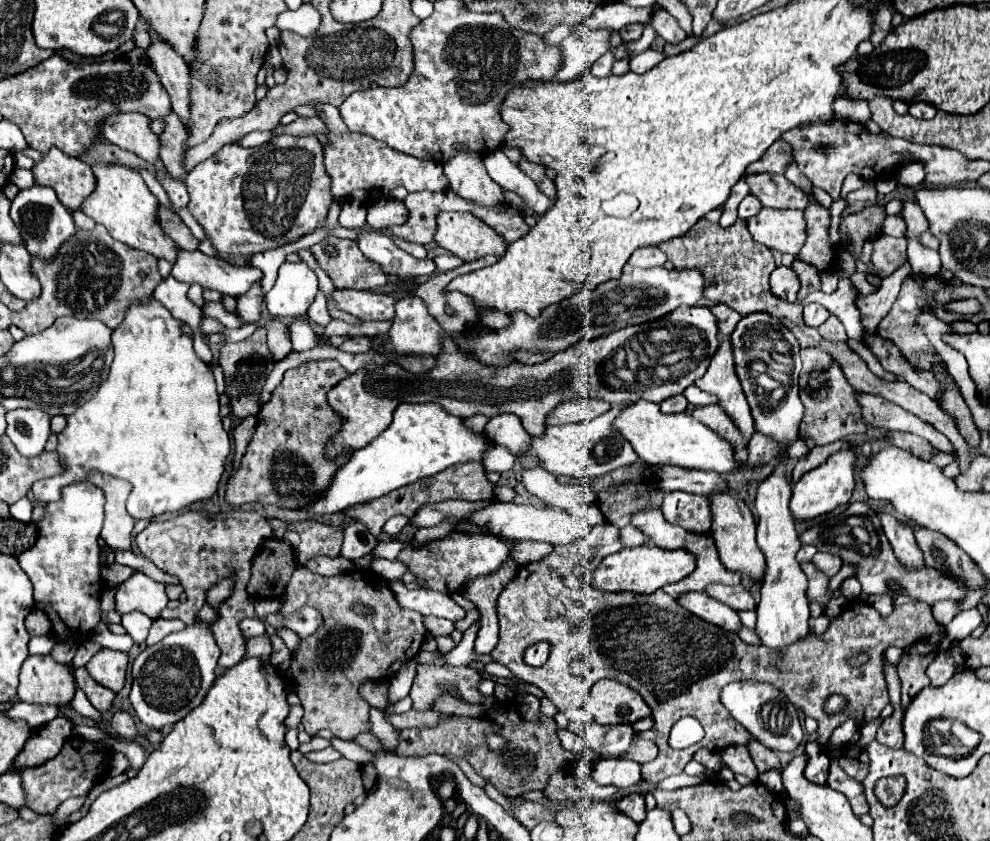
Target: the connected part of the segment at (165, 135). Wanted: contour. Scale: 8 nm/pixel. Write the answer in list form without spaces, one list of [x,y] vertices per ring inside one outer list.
[[[172,110],[170,116],[164,116],[162,122],[166,122],[164,132],[160,134],[160,158],[166,164],[166,170],[174,176],[184,180],[186,172],[182,168],[182,158],[184,158],[184,142],[186,142],[186,128],[178,120],[178,114]]]

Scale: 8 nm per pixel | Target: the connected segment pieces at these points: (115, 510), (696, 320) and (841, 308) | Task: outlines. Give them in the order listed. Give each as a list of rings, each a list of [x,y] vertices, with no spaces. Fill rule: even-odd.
[[[92,474],[90,482],[102,488],[106,496],[106,520],[102,528],[102,540],[110,550],[128,550],[132,542],[134,518],[126,512],[126,498],[130,494],[130,484],[114,476]]]
[[[694,306],[694,308],[676,308],[668,314],[668,320],[674,326],[696,326],[706,334],[708,342],[718,342],[718,326],[714,320],[714,314],[706,306]]]
[[[840,278],[838,282],[838,290],[832,294],[824,294],[824,292],[814,292],[808,298],[802,300],[802,304],[808,302],[818,302],[824,308],[828,308],[834,316],[838,316],[848,332],[848,338],[862,342],[862,324],[858,320],[858,308],[854,308],[854,296],[858,296],[858,288],[848,280],[848,278]]]

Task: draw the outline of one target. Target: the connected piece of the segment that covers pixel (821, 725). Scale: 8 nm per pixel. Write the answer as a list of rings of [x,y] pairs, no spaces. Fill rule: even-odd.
[[[606,522],[592,526],[588,536],[572,544],[554,546],[554,550],[546,558],[518,568],[516,578],[498,596],[496,610],[499,641],[490,653],[496,662],[508,666],[520,680],[538,686],[546,694],[546,698],[556,704],[558,710],[582,706],[592,684],[600,678],[618,680],[640,692],[646,704],[654,710],[652,716],[656,720],[654,728],[642,732],[640,738],[650,738],[660,750],[654,762],[640,764],[642,780],[652,784],[664,780],[666,776],[680,774],[692,760],[692,754],[700,748],[724,750],[726,746],[746,744],[750,740],[746,728],[742,728],[720,702],[720,692],[726,684],[738,680],[772,684],[774,688],[784,692],[788,700],[800,706],[806,716],[812,716],[818,722],[816,742],[830,756],[828,786],[846,794],[858,818],[868,814],[870,806],[866,802],[864,788],[838,766],[842,746],[832,746],[830,736],[840,724],[850,718],[856,720],[858,728],[870,724],[870,720],[876,720],[882,708],[890,702],[882,674],[882,656],[888,646],[904,649],[906,644],[928,638],[930,642],[938,640],[942,652],[948,650],[950,640],[946,638],[944,628],[934,620],[932,610],[926,604],[902,604],[894,608],[888,618],[882,618],[870,604],[848,604],[844,612],[832,620],[830,628],[824,634],[808,636],[794,642],[790,648],[786,648],[784,656],[778,658],[768,648],[762,648],[762,644],[746,644],[738,638],[736,632],[726,632],[690,612],[686,612],[684,620],[684,608],[680,608],[676,600],[664,590],[656,590],[648,596],[634,592],[606,594],[590,588],[584,576],[578,572],[576,564],[576,548],[586,548],[590,544],[600,546],[596,562],[600,562],[602,556],[614,554],[624,548],[620,530]],[[538,640],[550,642],[550,658],[542,668],[530,668],[524,664],[522,654],[530,644]],[[860,652],[868,654],[868,662],[856,668],[850,666],[848,658]],[[576,658],[588,662],[588,676],[578,678],[570,674],[570,662]],[[810,682],[814,684],[812,690],[804,690],[804,686],[800,686]],[[830,694],[840,694],[846,698],[848,706],[842,714],[824,714],[822,704],[824,698]],[[684,716],[694,716],[704,726],[706,736],[704,742],[698,742],[698,746],[674,750],[668,744],[668,734],[670,728]]]

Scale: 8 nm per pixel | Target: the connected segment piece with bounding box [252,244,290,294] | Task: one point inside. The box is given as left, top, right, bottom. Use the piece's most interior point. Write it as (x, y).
(269, 262)

